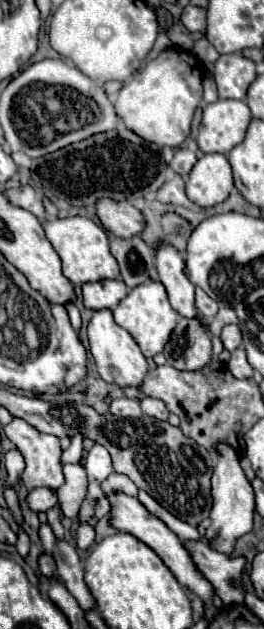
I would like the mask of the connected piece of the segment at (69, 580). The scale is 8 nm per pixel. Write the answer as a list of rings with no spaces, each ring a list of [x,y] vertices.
[[[41,524],[39,536],[41,536],[41,544],[43,544],[45,552],[53,554],[53,558],[57,562],[57,576],[63,580],[69,594],[77,600],[77,604],[85,612],[93,610],[95,598],[91,596],[91,592],[83,580],[83,566],[81,566],[81,558],[77,554],[77,548],[69,546],[65,540],[61,540],[61,542],[55,540],[49,524]]]

